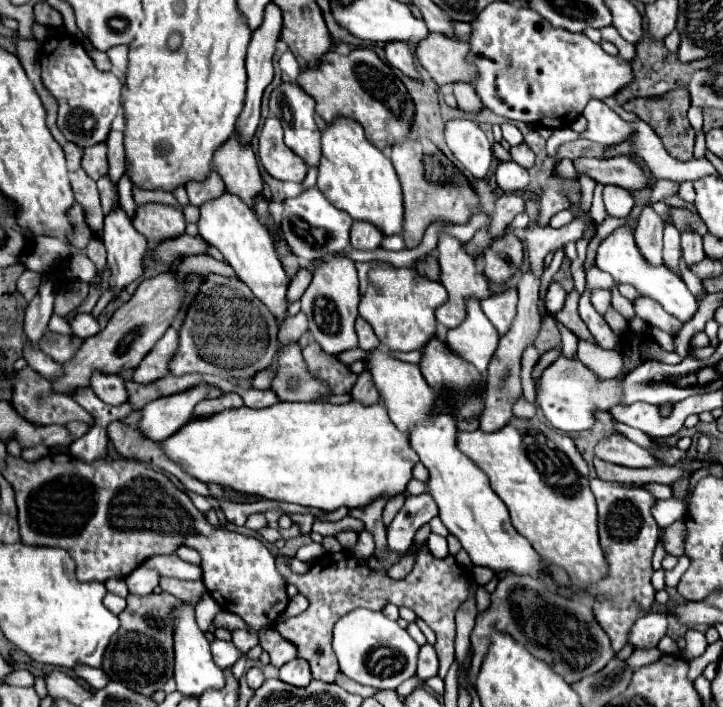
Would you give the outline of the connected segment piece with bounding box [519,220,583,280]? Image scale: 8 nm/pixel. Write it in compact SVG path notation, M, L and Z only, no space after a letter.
M573 220L571 224L553 230L549 226L541 228L527 228L527 232L519 232L519 238L527 242L529 248L529 264L533 268L533 274L541 280L543 276L543 260L547 256L547 252L553 252L553 248L561 248L567 242L577 240L583 234L583 222Z

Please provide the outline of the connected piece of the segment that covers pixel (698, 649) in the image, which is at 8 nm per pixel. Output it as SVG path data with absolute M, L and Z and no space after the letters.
M689 628L687 634L685 634L685 648L681 650L681 654L687 658L687 660L693 660L697 656L701 656L707 648L707 640L705 640L705 634L701 634L699 630L695 628Z

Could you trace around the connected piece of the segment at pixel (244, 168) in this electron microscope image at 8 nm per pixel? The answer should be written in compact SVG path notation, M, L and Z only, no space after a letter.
M235 130L215 152L213 162L225 182L225 188L253 206L253 196L263 192L263 184L251 142L241 142L241 136Z

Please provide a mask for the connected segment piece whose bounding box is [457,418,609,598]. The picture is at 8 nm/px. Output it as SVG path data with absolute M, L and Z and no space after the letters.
M531 418L511 422L499 432L459 432L459 450L475 460L487 474L493 492L505 502L513 528L525 536L545 566L559 566L569 574L571 584L559 586L545 576L541 582L563 598L581 598L581 592L593 588L607 576L609 562L599 544L597 506L589 490L589 468L565 432Z

